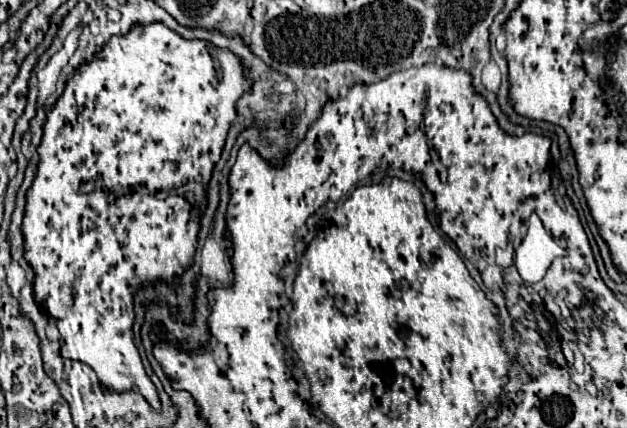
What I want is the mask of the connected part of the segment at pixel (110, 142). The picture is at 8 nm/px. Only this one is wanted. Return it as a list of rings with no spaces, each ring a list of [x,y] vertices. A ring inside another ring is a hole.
[[[154,22],[152,26],[134,26],[124,38],[110,38],[108,46],[104,46],[104,50],[100,54],[96,54],[96,58],[88,64],[84,64],[72,80],[68,80],[66,90],[62,94],[62,98],[56,102],[56,106],[52,108],[52,112],[48,114],[48,122],[44,126],[44,142],[40,146],[40,174],[36,178],[36,182],[32,184],[30,192],[28,192],[28,204],[26,204],[26,216],[24,216],[24,248],[26,248],[26,260],[30,262],[30,266],[36,272],[36,280],[34,280],[34,294],[40,300],[40,304],[48,310],[48,314],[56,320],[60,336],[62,336],[62,356],[64,358],[72,358],[72,360],[80,360],[86,362],[88,366],[92,366],[92,370],[96,372],[96,376],[100,378],[100,382],[104,382],[104,386],[108,386],[110,390],[116,392],[124,392],[124,390],[132,390],[134,386],[140,390],[140,394],[150,402],[152,408],[160,408],[160,398],[156,394],[156,388],[152,384],[152,380],[146,376],[146,370],[142,366],[138,348],[134,346],[134,338],[132,338],[132,324],[134,324],[134,306],[132,306],[132,292],[136,290],[136,286],[144,284],[144,282],[154,282],[156,278],[162,278],[166,282],[176,282],[176,278],[182,274],[182,270],[192,264],[192,256],[196,250],[196,234],[198,234],[198,202],[188,198],[182,190],[182,186],[190,184],[190,172],[198,172],[204,184],[200,184],[202,188],[206,188],[208,184],[208,176],[212,172],[212,166],[218,162],[220,158],[220,150],[224,146],[226,134],[230,124],[236,120],[236,100],[248,92],[252,86],[252,80],[246,78],[244,74],[244,66],[240,66],[240,60],[230,52],[230,50],[222,50],[216,48],[210,42],[202,42],[202,40],[184,40],[178,34],[174,34],[172,30],[168,30],[162,22]],[[188,76],[194,80],[192,84],[184,84],[182,80]],[[94,182],[96,184],[96,192],[80,192],[80,186]]]

